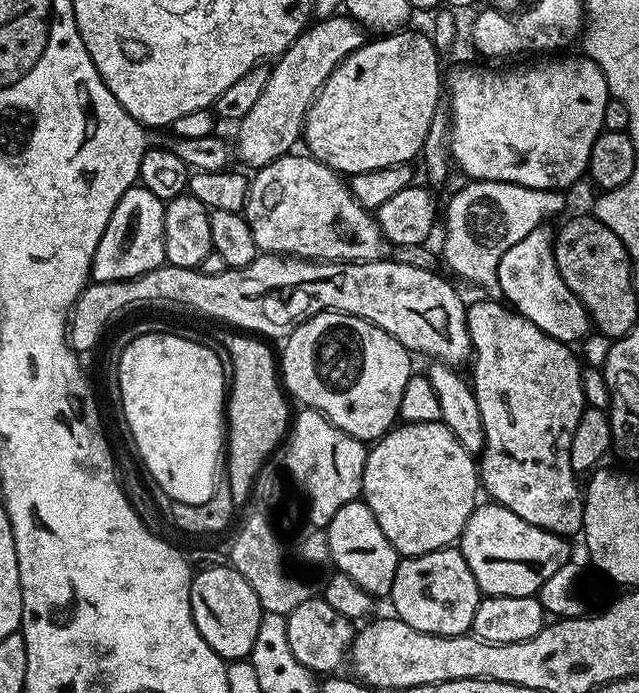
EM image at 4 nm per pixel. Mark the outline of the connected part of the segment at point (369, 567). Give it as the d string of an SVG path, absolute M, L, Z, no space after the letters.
M359 499L351 500L334 518L326 529L329 542L331 563L339 571L344 572L362 590L366 590L373 598L387 597L394 586L394 574L398 563L398 554L394 546L382 534L382 526L378 526L378 518L368 509L367 504Z

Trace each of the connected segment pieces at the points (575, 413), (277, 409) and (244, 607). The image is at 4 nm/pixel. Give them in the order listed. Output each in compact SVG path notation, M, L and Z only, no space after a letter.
M476 300L466 308L472 343L470 383L484 427L484 450L478 460L478 476L483 491L485 488L495 503L542 530L572 538L584 526L582 488L576 485L578 474L570 466L570 442L574 442L574 434L586 407L580 377L582 364L576 361L569 345L550 338L538 330L534 322L507 303L496 300Z
M228 330L224 336L223 351L226 356L228 351L230 361L230 391L226 396L226 477L236 506L249 503L260 468L271 457L268 455L281 447L290 428L290 400L282 387L278 356L264 343L263 339L240 330Z
M231 566L201 567L192 577L190 606L198 634L206 638L206 642L225 662L249 659L262 609L258 596L238 570Z

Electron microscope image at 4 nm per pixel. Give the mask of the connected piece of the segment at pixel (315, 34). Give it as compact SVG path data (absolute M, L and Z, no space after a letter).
M347 14L325 16L309 23L299 38L289 44L288 49L280 53L271 65L266 90L262 90L254 110L250 110L250 114L239 121L234 152L237 157L240 155L241 162L257 170L291 153L297 147L295 144L301 143L304 119L308 117L320 87L326 78L330 78L332 71L365 42L365 29Z

